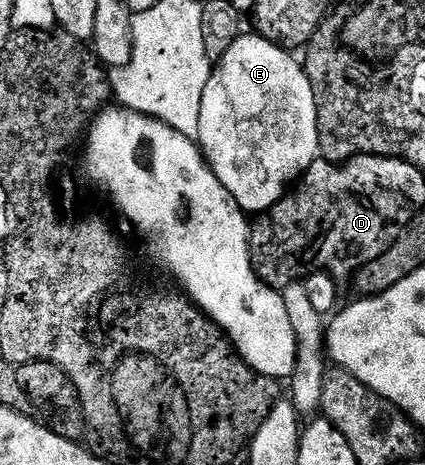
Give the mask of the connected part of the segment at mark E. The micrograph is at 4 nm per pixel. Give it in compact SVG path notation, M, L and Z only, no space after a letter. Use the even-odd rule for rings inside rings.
M239 37L221 61L218 70L222 71L215 70L211 74L200 105L197 138L200 150L220 186L246 213L261 213L276 206L291 184L315 166L314 158L317 160L320 155L318 110L310 79L299 64L297 67L290 63L286 67L287 52L279 44L265 37L257 38Z

